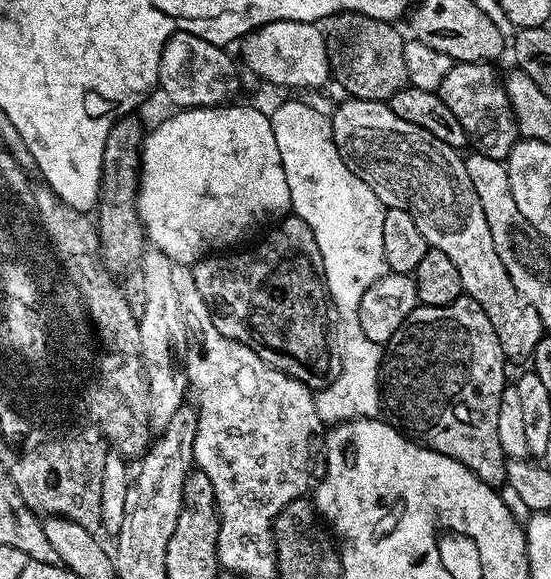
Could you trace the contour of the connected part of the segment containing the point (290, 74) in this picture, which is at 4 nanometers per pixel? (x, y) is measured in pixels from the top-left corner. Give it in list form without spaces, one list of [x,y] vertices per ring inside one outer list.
[[[268,22],[243,36],[241,48],[244,68],[246,63],[248,71],[255,72],[270,84],[279,84],[282,88],[318,88],[325,80],[331,79],[326,37],[317,23]]]

